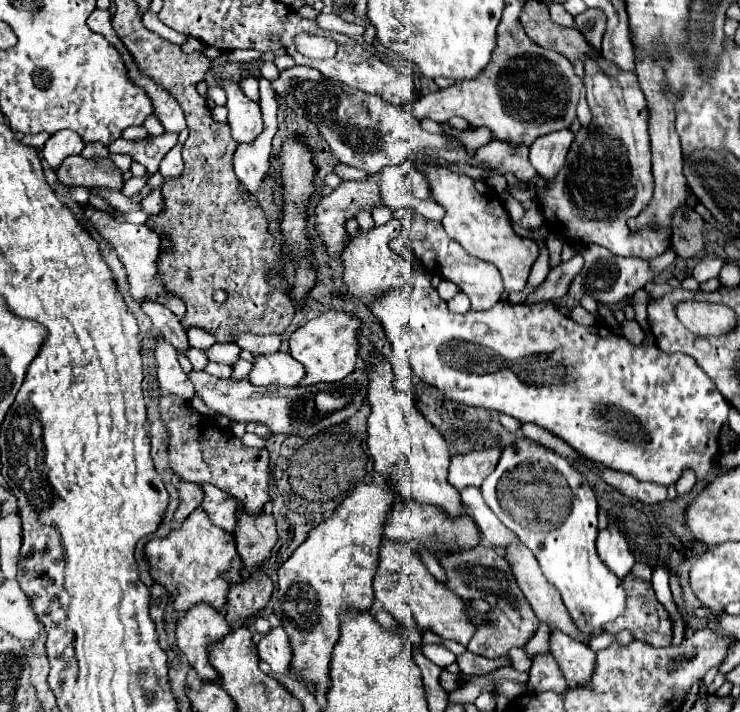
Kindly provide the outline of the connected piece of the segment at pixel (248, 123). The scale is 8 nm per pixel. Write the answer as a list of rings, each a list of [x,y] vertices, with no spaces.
[[[220,80],[218,86],[226,92],[232,138],[236,142],[252,142],[262,132],[262,114],[258,102],[250,100],[234,80]]]

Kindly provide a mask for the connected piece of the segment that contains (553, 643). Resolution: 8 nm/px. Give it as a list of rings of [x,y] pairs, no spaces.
[[[552,628],[550,630],[550,654],[556,658],[562,674],[566,676],[570,686],[580,686],[590,680],[592,668],[596,662],[596,652],[568,634]]]

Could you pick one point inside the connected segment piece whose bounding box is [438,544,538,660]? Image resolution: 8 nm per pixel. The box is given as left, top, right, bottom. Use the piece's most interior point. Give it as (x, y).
(478, 573)

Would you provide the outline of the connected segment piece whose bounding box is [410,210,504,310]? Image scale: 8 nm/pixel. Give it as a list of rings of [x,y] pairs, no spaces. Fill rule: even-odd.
[[[412,210],[412,222],[414,222],[414,232],[410,238],[410,250],[414,250],[414,254],[424,262],[424,268],[430,274],[440,274],[442,278],[458,284],[458,288],[470,298],[472,310],[492,308],[504,292],[503,280],[498,268],[466,254],[458,242],[449,238],[444,229],[440,229],[442,228],[440,222],[426,220],[414,210]]]

